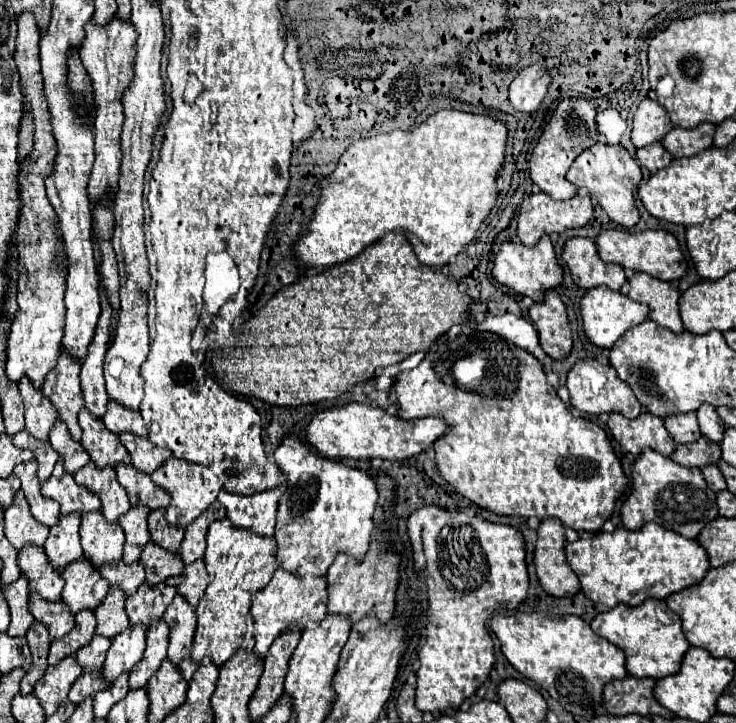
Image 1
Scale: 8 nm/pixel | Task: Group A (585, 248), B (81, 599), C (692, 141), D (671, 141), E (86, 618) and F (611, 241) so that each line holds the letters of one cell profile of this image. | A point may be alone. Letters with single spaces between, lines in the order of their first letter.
A
B
C D
E
F

